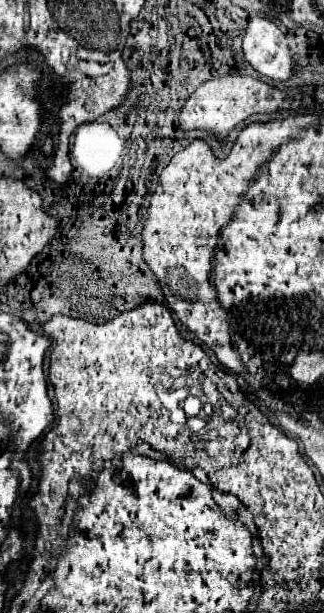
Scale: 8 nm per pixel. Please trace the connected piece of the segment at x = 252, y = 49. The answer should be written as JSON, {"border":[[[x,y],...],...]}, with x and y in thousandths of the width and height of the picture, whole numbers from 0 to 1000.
{"border":[[[781,26],[750,59],[756,98],[806,121],[855,134],[886,134],[917,101],[898,91],[886,62],[861,42],[818,26]]]}

